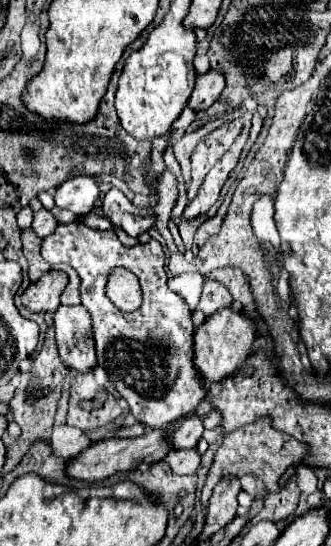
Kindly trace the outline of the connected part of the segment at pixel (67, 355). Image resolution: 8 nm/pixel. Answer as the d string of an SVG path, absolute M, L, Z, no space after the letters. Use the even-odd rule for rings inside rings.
M61 305L55 311L55 335L59 357L63 365L87 373L97 365L95 341L91 333L91 319L83 305L65 307Z

